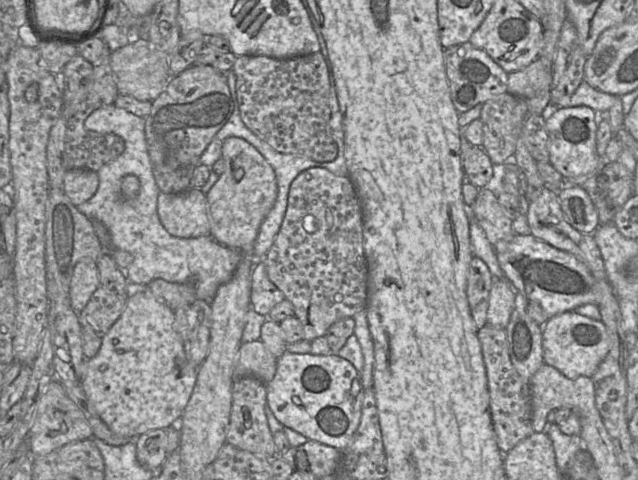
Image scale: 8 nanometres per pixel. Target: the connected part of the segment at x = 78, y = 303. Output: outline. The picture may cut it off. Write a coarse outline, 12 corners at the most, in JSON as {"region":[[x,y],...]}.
{"region":[[91,258],[75,265],[71,278],[72,309],[80,313],[99,287]]}

